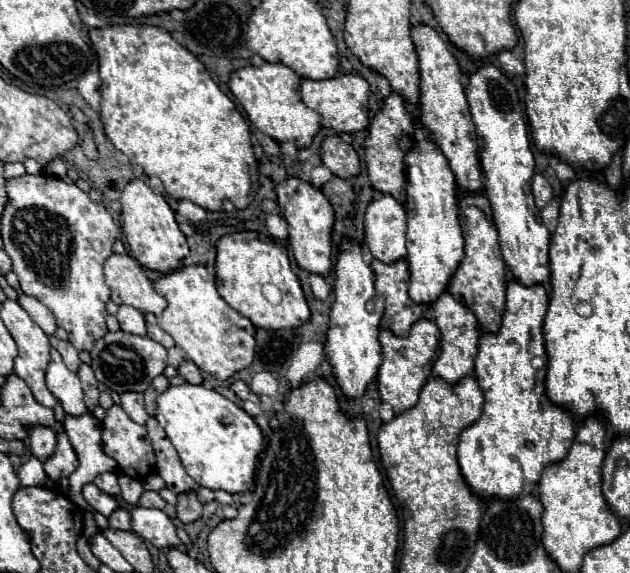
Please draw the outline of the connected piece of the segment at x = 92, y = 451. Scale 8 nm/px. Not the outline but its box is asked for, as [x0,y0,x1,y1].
[63,413,117,530]

